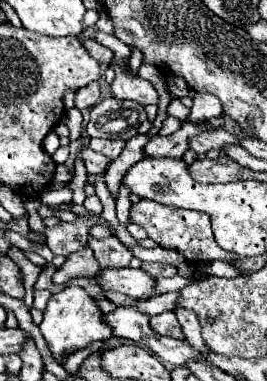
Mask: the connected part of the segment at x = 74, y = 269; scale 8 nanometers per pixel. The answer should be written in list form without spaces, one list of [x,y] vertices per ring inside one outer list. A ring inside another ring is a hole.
[[[89,247],[79,249],[77,253],[69,255],[65,265],[55,271],[53,283],[67,283],[73,277],[93,277],[99,271],[99,263]]]

